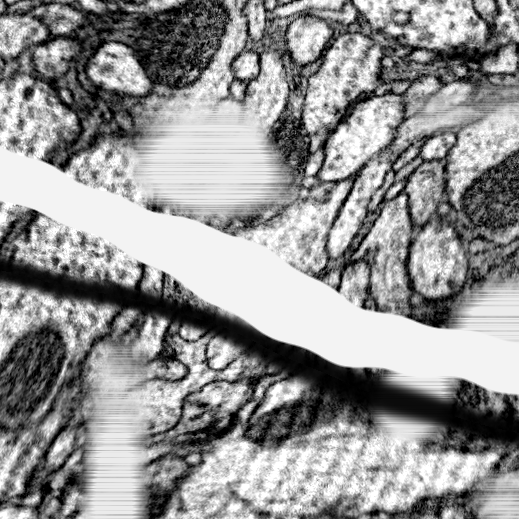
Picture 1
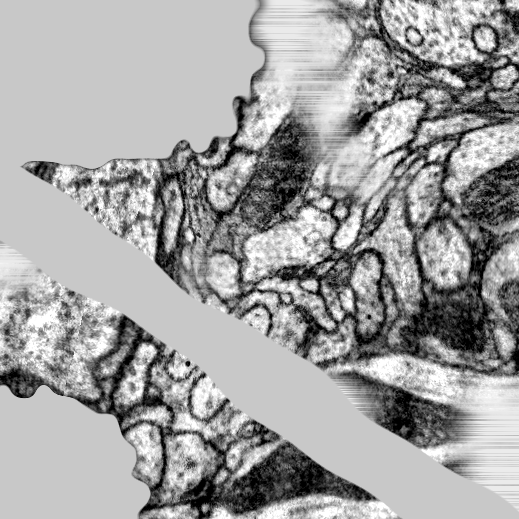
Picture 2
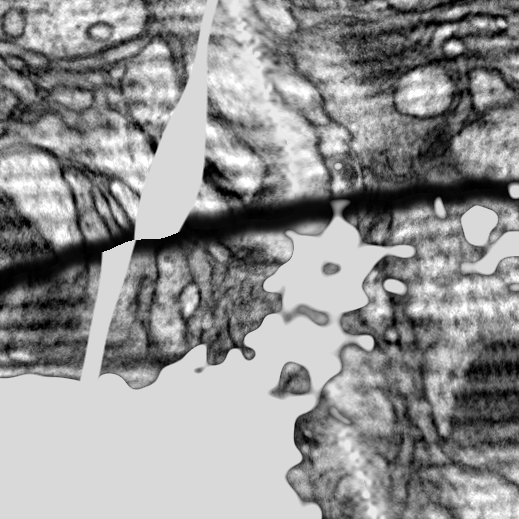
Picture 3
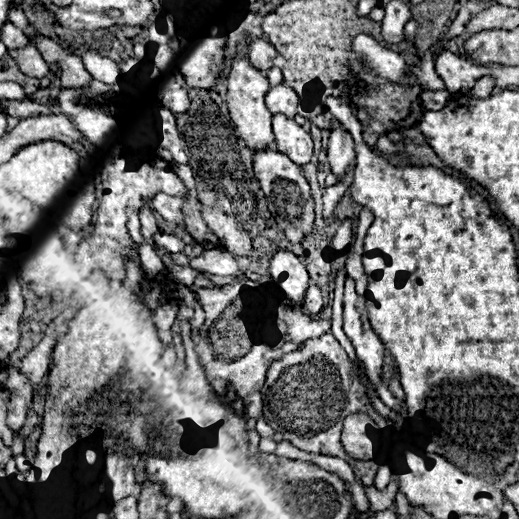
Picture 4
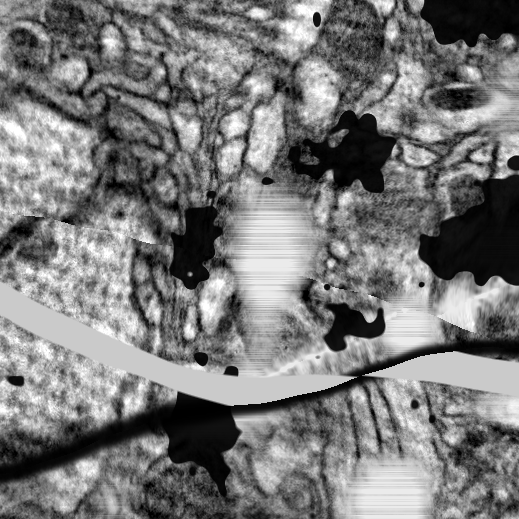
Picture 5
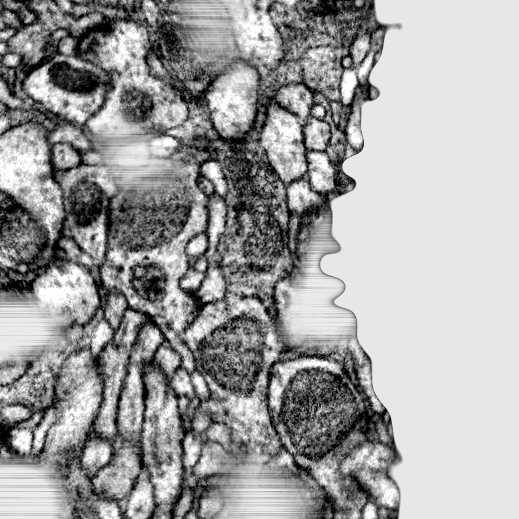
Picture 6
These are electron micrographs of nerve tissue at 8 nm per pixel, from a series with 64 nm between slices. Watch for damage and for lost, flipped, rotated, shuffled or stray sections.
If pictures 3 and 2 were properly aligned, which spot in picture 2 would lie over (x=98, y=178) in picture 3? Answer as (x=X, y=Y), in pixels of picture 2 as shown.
(x=420, y=147)

